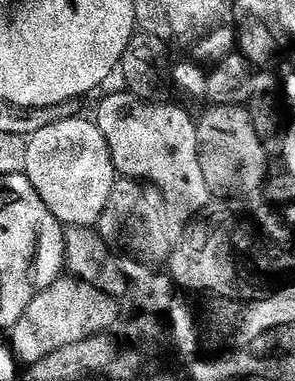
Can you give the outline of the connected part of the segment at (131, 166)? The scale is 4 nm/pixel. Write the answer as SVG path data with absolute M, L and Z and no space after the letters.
M128 89L120 90L103 96L95 114L99 133L103 133L111 153L114 172L152 185L170 212L196 216L210 202L211 192L207 181L203 181L203 169L199 169L194 116L173 103L140 99Z

